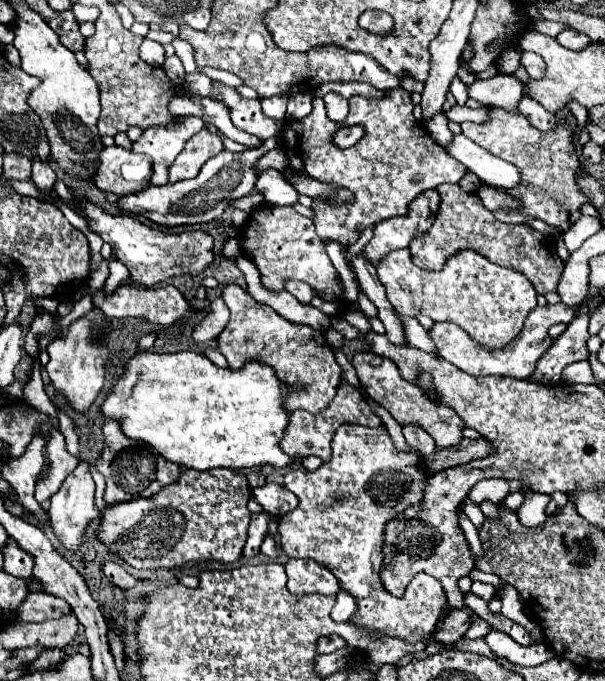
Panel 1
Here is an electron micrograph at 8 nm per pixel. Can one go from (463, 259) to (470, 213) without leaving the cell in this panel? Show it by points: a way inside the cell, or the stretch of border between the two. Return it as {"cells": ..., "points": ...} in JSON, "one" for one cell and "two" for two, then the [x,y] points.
{"cells":"two","points":[[409,247],[414,264],[425,271],[440,271],[444,267],[446,260],[458,250],[475,250],[490,262],[523,274],[532,283],[536,292]]}

